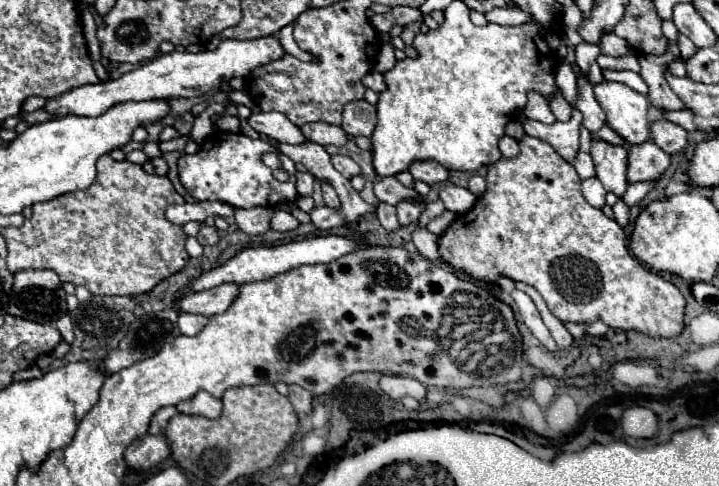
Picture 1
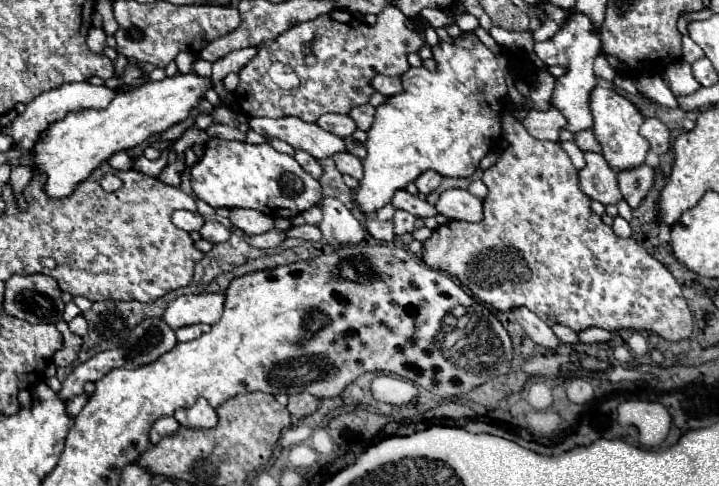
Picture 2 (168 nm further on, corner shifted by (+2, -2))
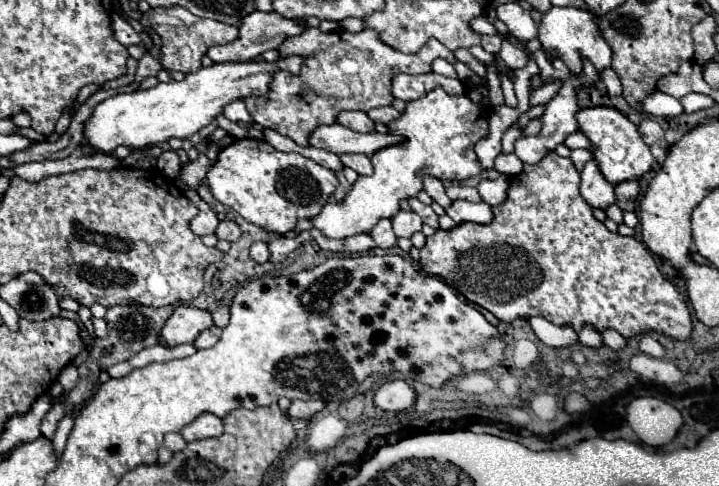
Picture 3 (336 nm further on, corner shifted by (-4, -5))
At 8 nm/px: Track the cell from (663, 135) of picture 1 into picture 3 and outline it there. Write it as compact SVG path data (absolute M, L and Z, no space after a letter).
M644 119L640 125L638 125L640 133L642 133L642 139L646 145L660 145L660 147L668 147L666 139L664 139L664 129L660 127L658 121L654 119Z

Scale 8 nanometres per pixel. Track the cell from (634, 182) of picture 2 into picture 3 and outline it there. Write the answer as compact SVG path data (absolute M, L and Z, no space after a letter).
M622 181L616 185L616 205L622 211L634 211L638 195L640 195L640 183L638 181Z

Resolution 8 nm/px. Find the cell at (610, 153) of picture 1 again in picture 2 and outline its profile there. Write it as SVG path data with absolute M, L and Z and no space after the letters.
M584 152L586 166L578 172L580 176L580 190L600 204L618 204L622 200L622 194L618 190L618 172L608 166L602 154Z

